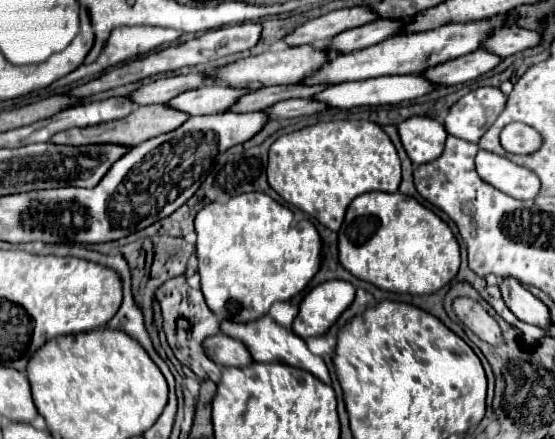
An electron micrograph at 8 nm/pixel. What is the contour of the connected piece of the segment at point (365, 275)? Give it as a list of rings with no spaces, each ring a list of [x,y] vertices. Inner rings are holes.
[[[370,191],[358,195],[338,231],[338,261],[354,277],[384,291],[436,293],[448,285],[460,267],[460,245],[432,209],[402,193]]]

